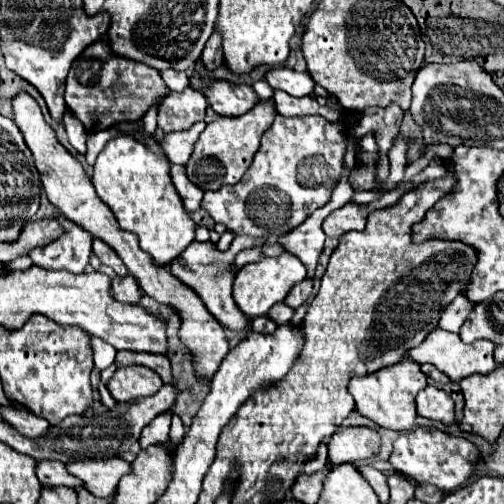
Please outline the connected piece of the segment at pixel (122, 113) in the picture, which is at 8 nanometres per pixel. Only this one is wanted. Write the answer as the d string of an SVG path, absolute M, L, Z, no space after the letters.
M100 40L88 46L72 64L66 80L66 106L82 122L88 134L106 130L114 124L140 120L154 102L168 96L168 88L154 68L134 64L132 60L114 56L108 42Z

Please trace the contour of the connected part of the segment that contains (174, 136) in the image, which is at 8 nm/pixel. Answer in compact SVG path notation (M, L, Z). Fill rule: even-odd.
M204 122L194 124L190 130L182 130L182 132L172 132L172 134L162 134L158 140L160 148L164 150L164 154L168 156L168 160L172 164L180 164L186 166L186 160L190 160L192 148L200 136L200 132L204 130Z

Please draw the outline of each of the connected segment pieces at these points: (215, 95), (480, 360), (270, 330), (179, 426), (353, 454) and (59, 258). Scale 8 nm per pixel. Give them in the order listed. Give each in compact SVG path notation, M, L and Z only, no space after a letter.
M220 80L214 82L210 90L204 92L208 98L208 104L212 106L212 110L220 116L242 116L246 112L250 112L250 108L254 108L260 98L258 94L250 88L250 86L230 86L228 82Z
M438 328L430 332L430 336L420 346L408 352L408 356L418 364L430 362L436 368L440 368L452 382L460 382L462 378L468 378L472 374L490 374L496 368L492 354L494 354L494 344L490 344L490 340L476 340L474 344L462 344L462 340L458 340L456 334Z
M258 316L258 318L252 320L252 330L258 332L258 334L274 334L276 324L266 316Z
M174 415L172 417L170 432L169 432L169 440L171 443L171 448L176 447L184 437L186 433L186 428L183 425L183 422L178 416Z
M340 428L328 442L332 466L374 458L380 450L380 436L370 428Z
M58 216L58 222L66 228L64 236L48 244L46 248L30 250L30 258L36 266L42 268L64 268L70 272L82 272L88 266L88 256L92 252L92 236L82 232L78 224L72 220L64 220Z

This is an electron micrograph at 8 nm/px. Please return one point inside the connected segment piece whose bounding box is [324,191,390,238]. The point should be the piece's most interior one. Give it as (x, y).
(350, 217)

